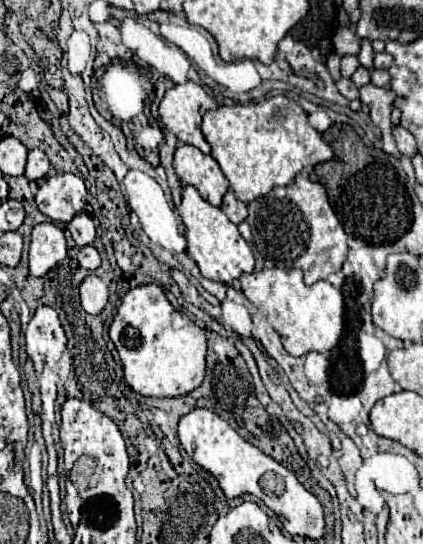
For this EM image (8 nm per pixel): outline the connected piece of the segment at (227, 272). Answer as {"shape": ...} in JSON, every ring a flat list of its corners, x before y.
{"shape":[[184,187,182,191,182,205,180,205,180,217,186,225,186,241,188,241,188,257,196,261,200,273,210,279,224,285,232,285,234,279,238,279,242,273,254,271,254,255,250,245,242,239,238,233,238,227,224,215,222,209,212,207,208,201,204,201,196,187]]}

